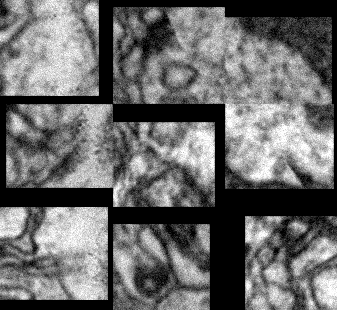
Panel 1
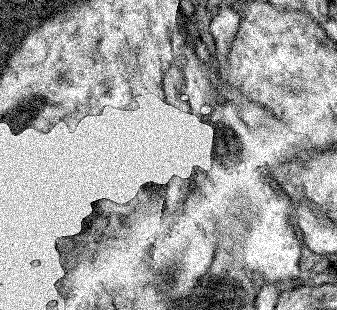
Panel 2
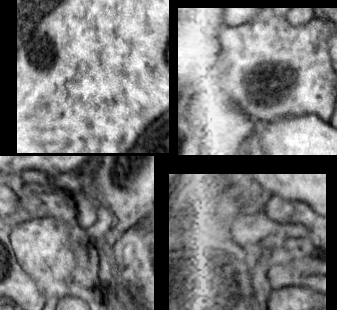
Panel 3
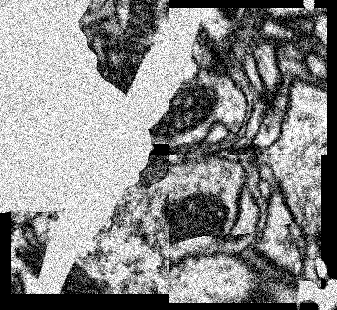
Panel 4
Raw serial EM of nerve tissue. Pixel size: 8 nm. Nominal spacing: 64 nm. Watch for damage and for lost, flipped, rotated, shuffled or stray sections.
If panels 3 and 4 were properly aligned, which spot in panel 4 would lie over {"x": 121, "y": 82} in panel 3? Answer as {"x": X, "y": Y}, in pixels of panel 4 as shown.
{"x": 102, "y": 240}

